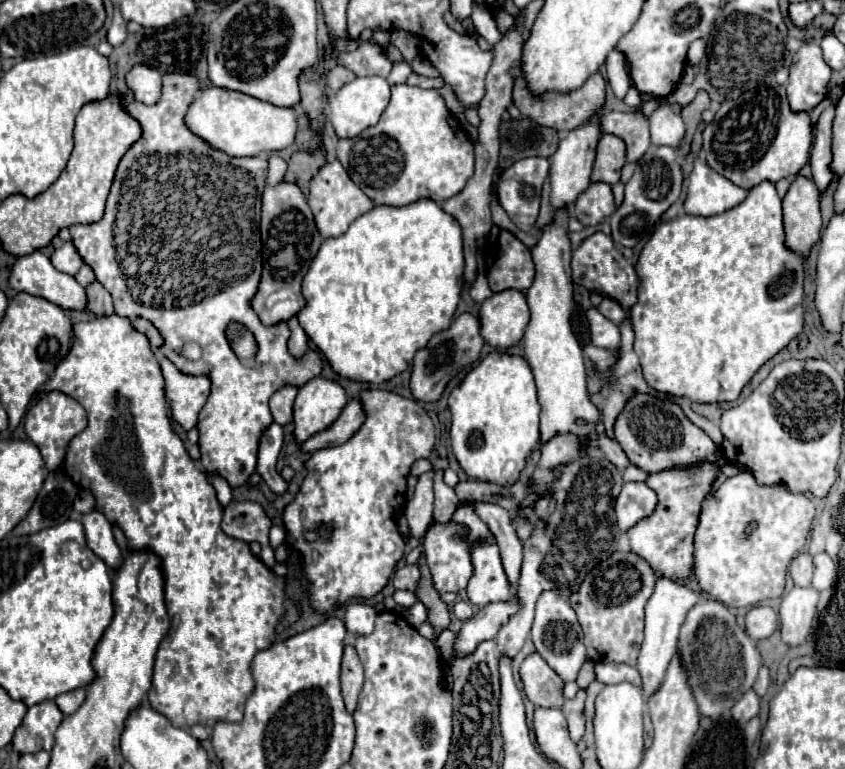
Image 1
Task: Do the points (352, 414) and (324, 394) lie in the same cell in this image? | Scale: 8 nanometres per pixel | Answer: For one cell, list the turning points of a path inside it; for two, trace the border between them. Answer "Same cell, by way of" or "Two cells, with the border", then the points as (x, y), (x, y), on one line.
Two cells, with the border (313, 435), (328, 429), (328, 426), (331, 426), (332, 422), (335, 422), (336, 418), (340, 416), (344, 406), (346, 406), (350, 399)

